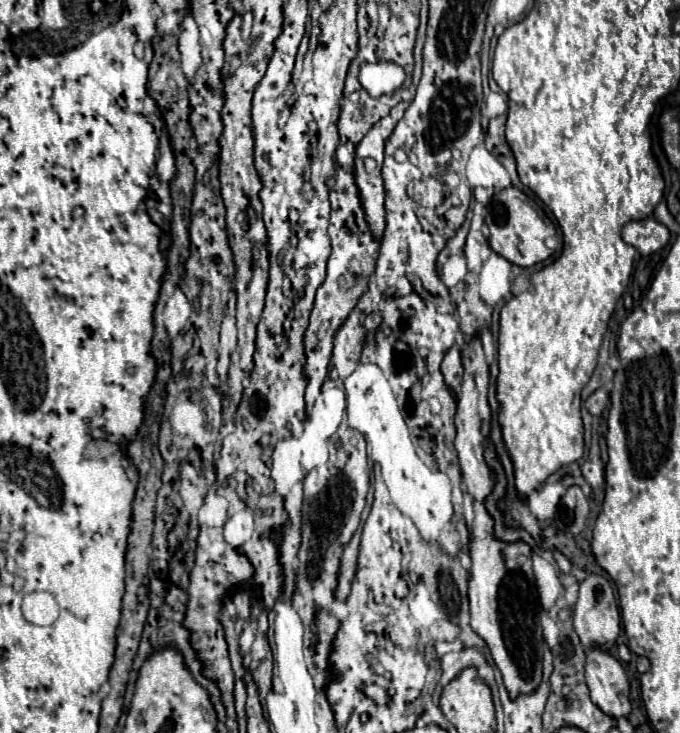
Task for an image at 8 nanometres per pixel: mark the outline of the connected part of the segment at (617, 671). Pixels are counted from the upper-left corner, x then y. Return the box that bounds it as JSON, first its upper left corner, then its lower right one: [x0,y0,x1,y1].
[586,649,630,717]

